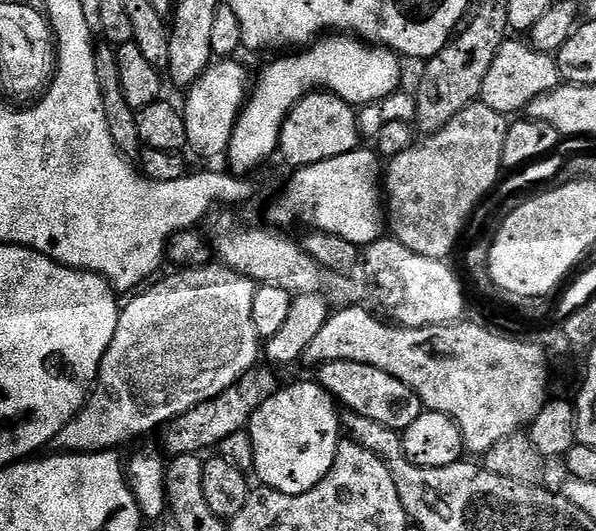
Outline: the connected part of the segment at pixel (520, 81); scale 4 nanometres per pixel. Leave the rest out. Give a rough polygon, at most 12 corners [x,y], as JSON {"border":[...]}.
{"border":[[505,38],[479,102],[516,117],[562,82],[555,54]]}

